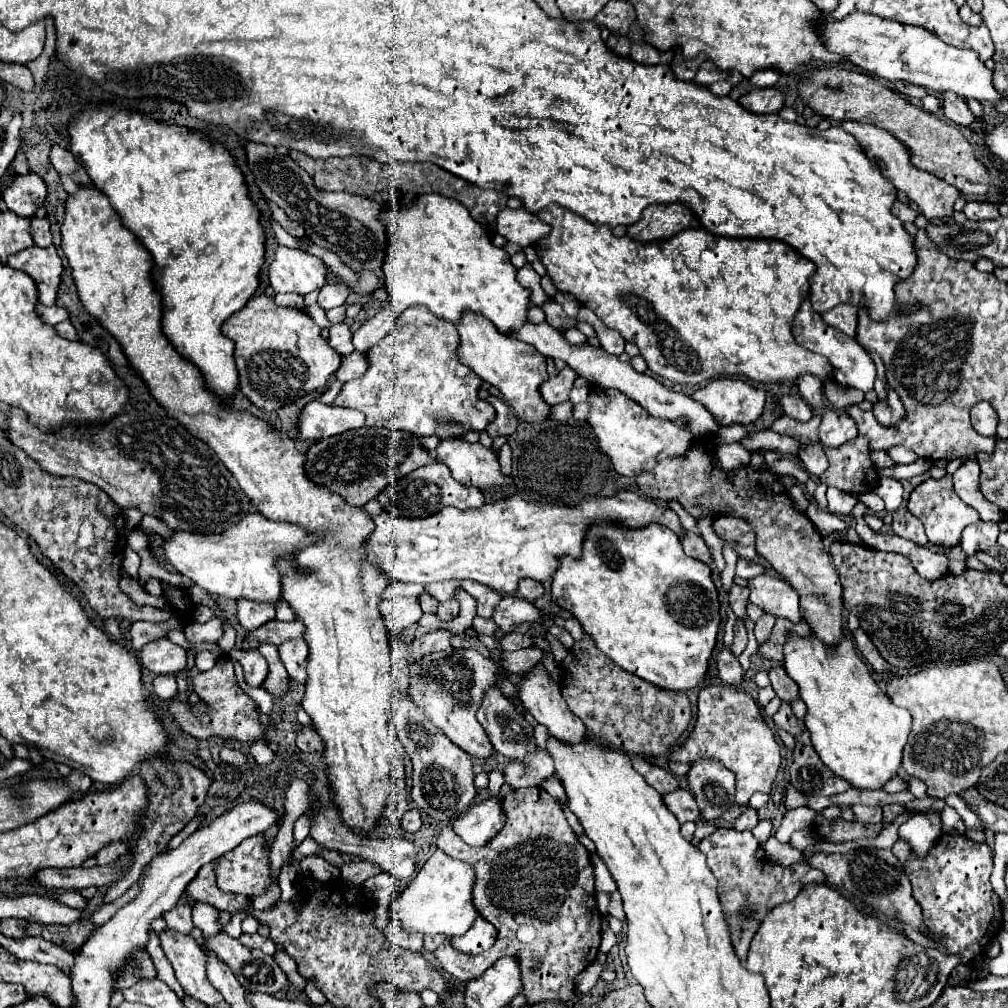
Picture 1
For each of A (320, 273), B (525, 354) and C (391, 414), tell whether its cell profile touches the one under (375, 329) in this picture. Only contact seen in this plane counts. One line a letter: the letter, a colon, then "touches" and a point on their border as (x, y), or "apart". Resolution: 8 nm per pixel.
A: apart
B: touches (487, 319)
C: touches (403, 311)

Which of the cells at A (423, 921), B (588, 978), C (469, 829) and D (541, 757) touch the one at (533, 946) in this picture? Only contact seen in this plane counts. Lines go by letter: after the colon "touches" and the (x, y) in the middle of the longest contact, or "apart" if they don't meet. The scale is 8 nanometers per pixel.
A: touches (474, 872)
B: touches (576, 975)
C: touches (500, 829)
D: touches (527, 787)

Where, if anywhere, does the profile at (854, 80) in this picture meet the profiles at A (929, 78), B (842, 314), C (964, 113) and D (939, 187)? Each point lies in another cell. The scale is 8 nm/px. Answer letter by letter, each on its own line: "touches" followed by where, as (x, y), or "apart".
A: touches (868, 73)
B: apart
C: touches (952, 122)
D: touches (909, 151)

